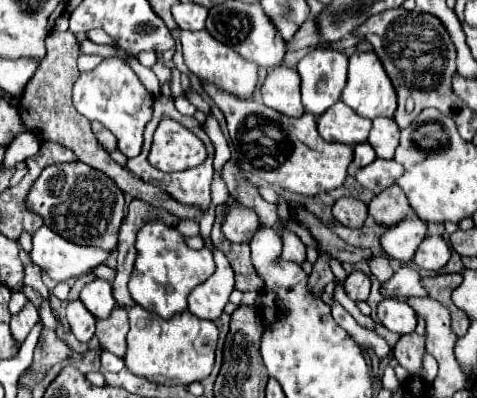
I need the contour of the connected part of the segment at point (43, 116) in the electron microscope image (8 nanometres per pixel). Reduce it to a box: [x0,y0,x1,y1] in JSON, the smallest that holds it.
[19,30,197,220]

